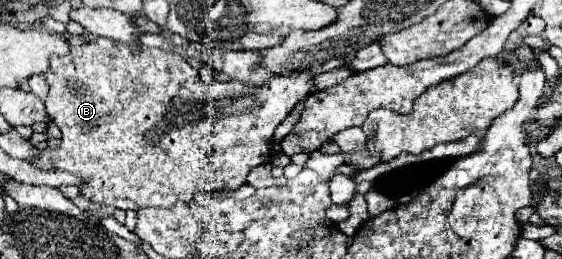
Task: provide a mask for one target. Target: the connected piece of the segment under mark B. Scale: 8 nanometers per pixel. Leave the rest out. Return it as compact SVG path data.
M91 44L91 48L87 50L75 50L75 80L55 80L55 92L49 92L45 98L45 110L49 114L49 118L53 118L57 122L57 126L61 128L61 144L59 148L45 148L39 152L39 156L35 156L33 160L29 160L37 170L65 170L69 174L75 174L83 180L83 184L79 186L81 194L97 204L109 204L113 208L121 208L121 210L139 210L145 206L165 206L171 208L177 200L189 202L193 200L195 192L215 192L215 190L237 190L239 186L243 186L247 182L247 174L261 166L267 164L273 156L271 150L271 142L273 142L273 132L275 128L289 116L289 112L295 108L295 104L303 102L313 90L315 90L315 82L313 82L313 74L293 74L293 76L277 76L271 78L269 84L263 86L249 86L249 84L241 84L237 80L229 80L229 82L215 82L215 84L203 84L199 80L199 74L193 66L189 66L189 62L167 50L167 56L163 58L163 54L157 56L155 54L145 54L145 58L141 58L139 52L131 52L129 44Z

